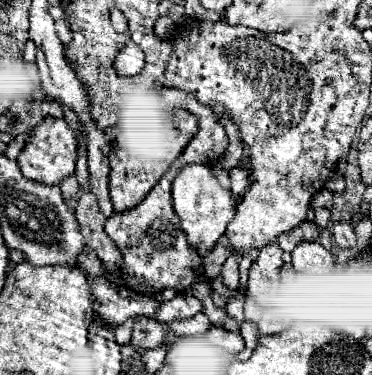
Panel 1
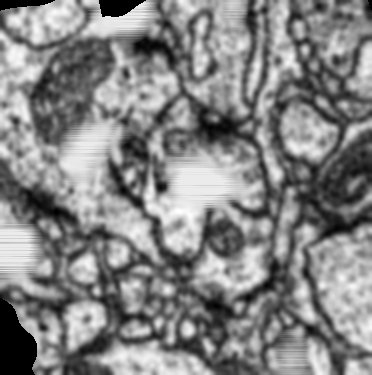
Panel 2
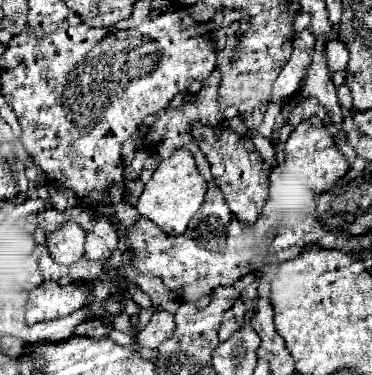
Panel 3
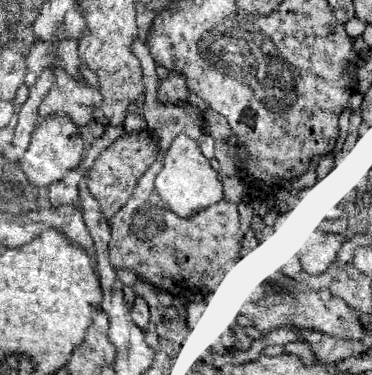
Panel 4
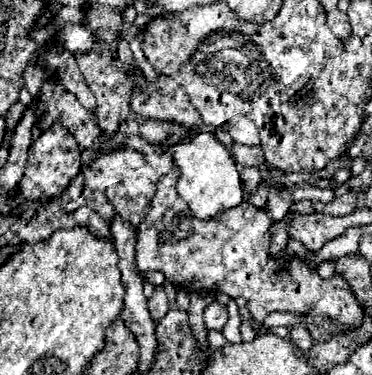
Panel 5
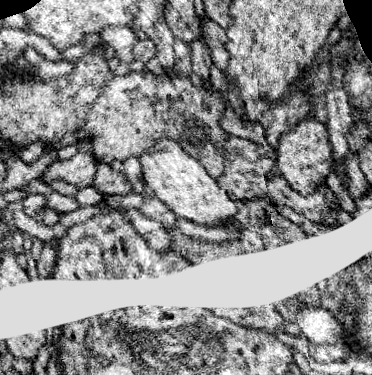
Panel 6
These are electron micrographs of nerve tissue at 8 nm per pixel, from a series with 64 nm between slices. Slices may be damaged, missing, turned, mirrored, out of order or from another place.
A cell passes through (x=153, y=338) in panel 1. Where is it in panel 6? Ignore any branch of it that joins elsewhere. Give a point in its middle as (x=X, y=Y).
(x=201, y=59)

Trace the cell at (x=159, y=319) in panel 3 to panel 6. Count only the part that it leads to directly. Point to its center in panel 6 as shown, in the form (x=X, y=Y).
(x=143, y=48)

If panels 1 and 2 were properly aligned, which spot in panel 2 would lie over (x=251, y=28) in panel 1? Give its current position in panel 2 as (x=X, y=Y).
(x=71, y=39)

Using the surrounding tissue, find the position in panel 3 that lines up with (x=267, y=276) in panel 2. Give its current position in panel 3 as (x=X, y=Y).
(x=238, y=280)

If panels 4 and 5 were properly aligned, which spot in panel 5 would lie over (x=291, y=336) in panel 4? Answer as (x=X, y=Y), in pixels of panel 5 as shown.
(x=290, y=316)

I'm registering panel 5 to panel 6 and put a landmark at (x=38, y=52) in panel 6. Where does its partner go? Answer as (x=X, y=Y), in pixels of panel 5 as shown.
(x=298, y=343)

